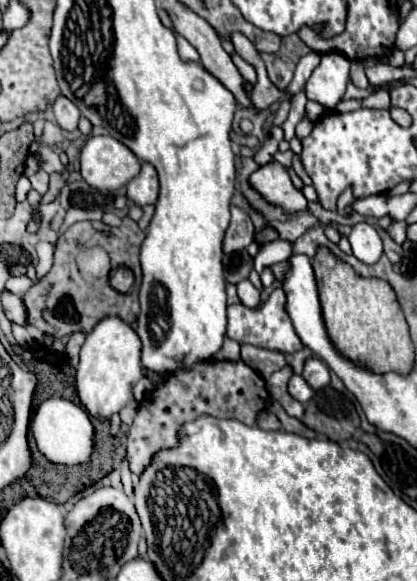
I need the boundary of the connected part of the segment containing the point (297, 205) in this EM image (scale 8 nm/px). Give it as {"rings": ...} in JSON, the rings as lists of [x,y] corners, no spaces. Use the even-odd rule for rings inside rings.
{"rings":[[[276,160],[252,172],[248,182],[268,206],[282,208],[286,214],[308,210],[308,201],[300,190],[294,188],[288,168]]]}

